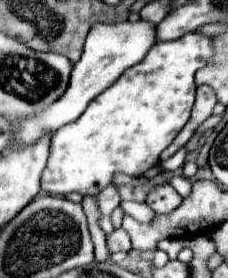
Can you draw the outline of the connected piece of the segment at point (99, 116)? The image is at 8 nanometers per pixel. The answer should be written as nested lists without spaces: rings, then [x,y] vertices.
[[[196,32],[174,42],[154,44],[144,60],[124,72],[108,90],[98,94],[76,122],[52,134],[50,156],[40,188],[54,196],[70,192],[92,196],[110,184],[114,172],[138,176],[154,166],[160,152],[188,122],[196,94],[194,74],[212,54],[212,38]]]

